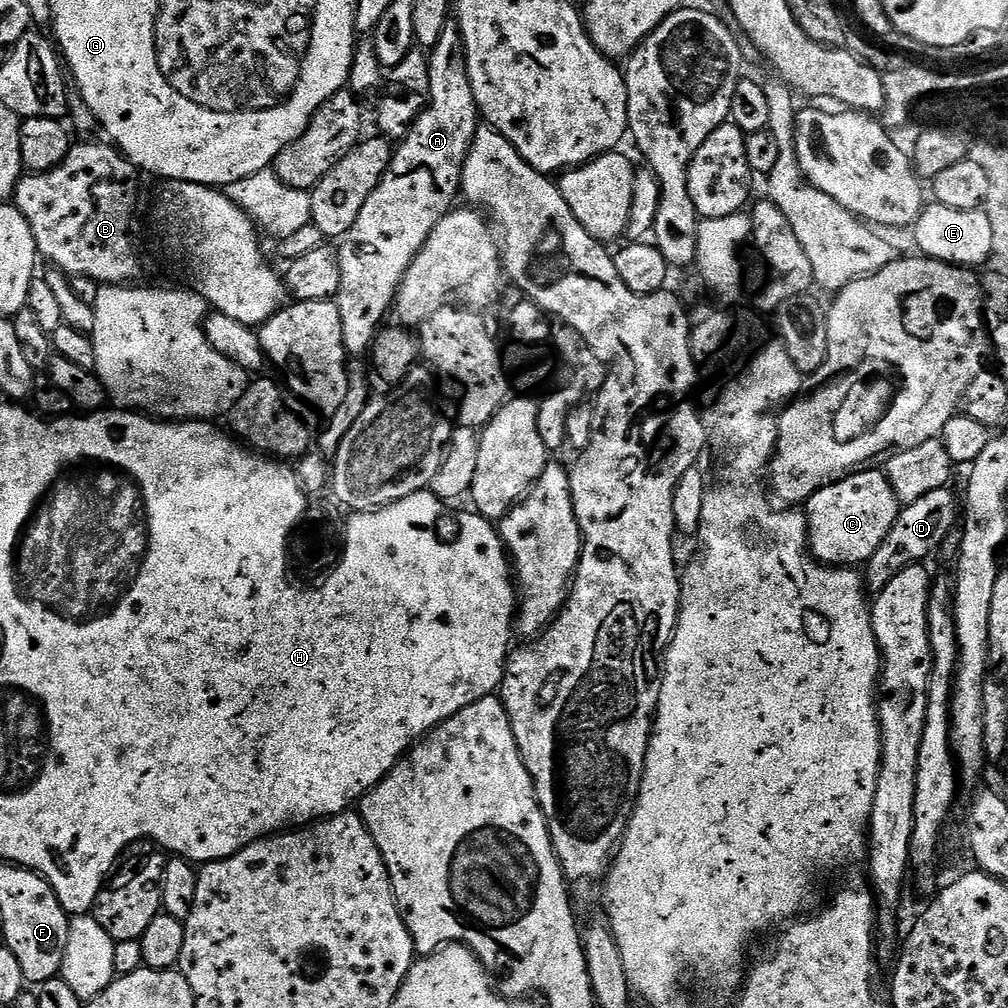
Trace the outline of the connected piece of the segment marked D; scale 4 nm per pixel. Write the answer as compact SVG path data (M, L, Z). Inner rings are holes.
M945 486L938 490L930 490L930 494L925 494L923 498L918 498L918 502L910 502L903 505L900 513L896 516L894 526L890 526L890 534L882 542L878 550L874 550L872 557L866 562L866 588L869 593L878 594L886 590L890 578L902 570L906 570L911 564L918 564L927 561L927 556L932 556L948 540L948 535L952 531L955 533L958 528L958 496L951 492L951 487Z

